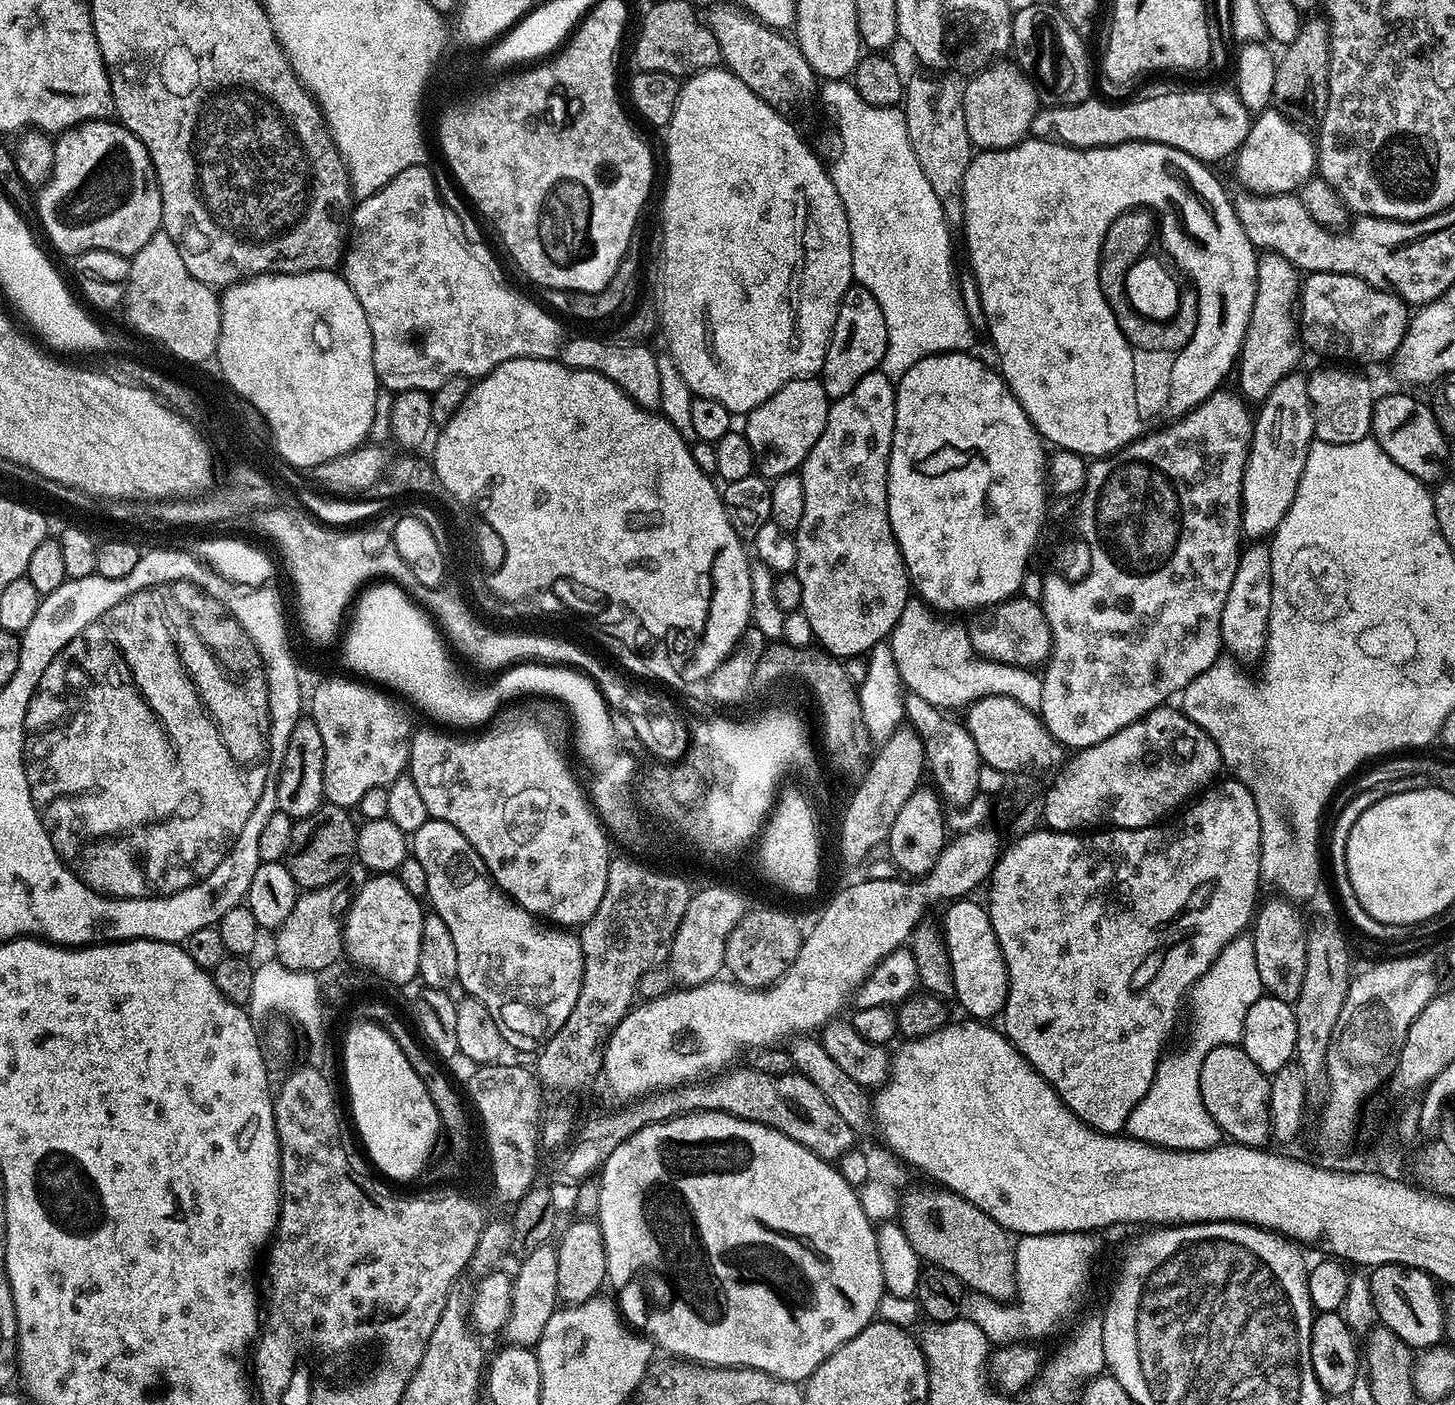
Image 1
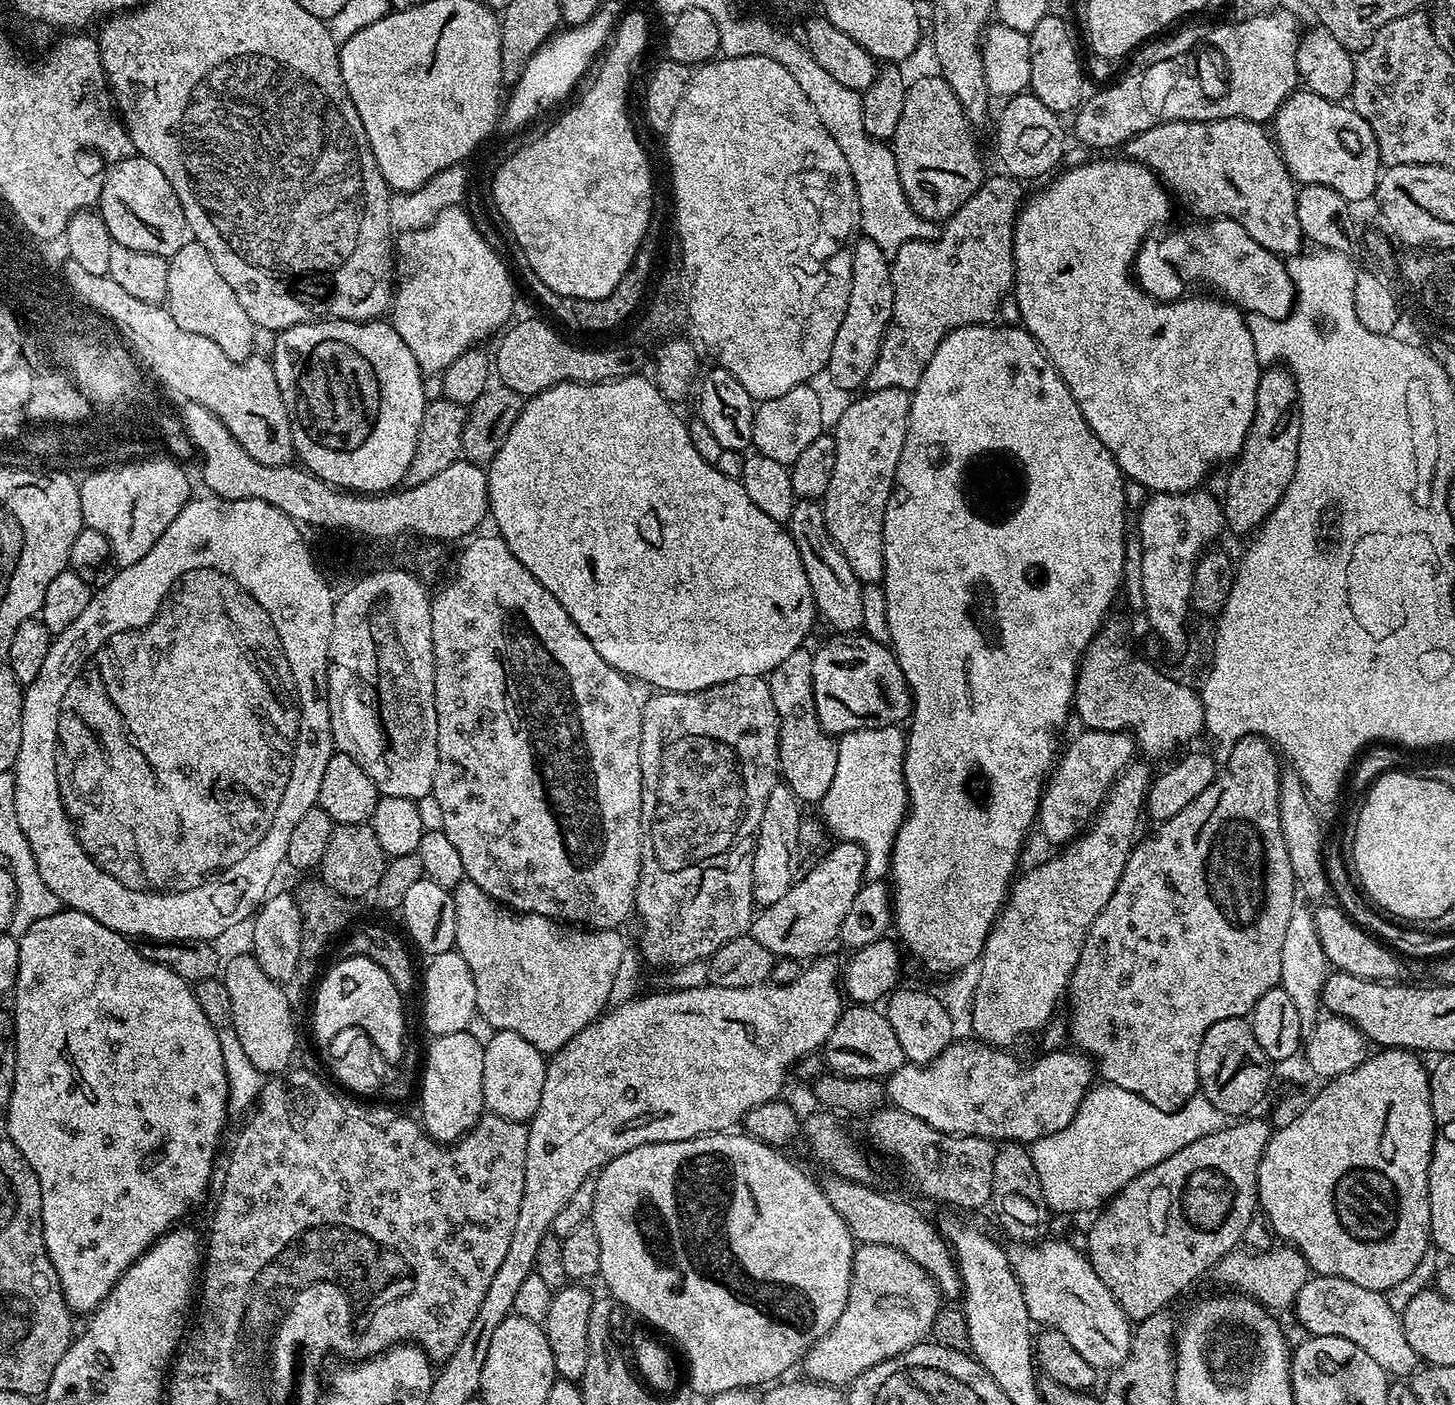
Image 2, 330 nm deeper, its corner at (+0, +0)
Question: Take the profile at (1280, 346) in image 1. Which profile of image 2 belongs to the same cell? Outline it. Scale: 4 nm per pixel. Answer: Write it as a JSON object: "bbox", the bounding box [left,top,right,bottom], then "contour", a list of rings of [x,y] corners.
{"bbox":[1222,366,1300,536],"contour":[[[1268,366],[1261,371],[1256,395],[1256,413],[1250,422],[1246,442],[1242,446],[1238,459],[1231,465],[1232,473],[1228,476],[1228,485],[1222,495],[1222,511],[1227,531],[1237,532],[1244,536],[1255,533],[1268,515],[1278,506],[1294,478],[1298,462],[1298,438],[1300,421],[1298,419],[1298,401],[1296,399],[1296,378],[1284,366]]]}

